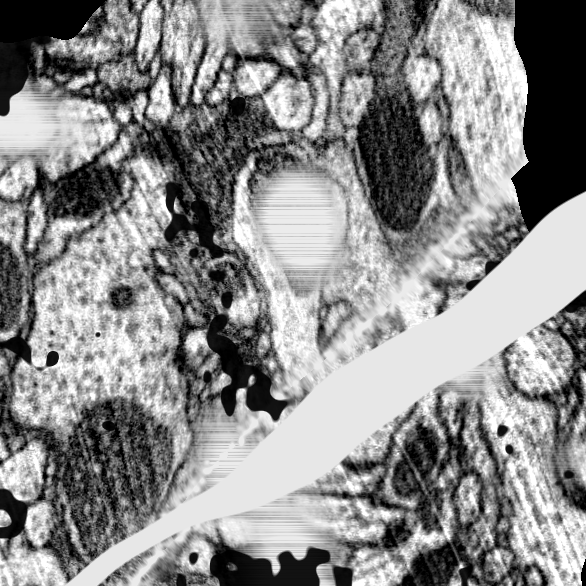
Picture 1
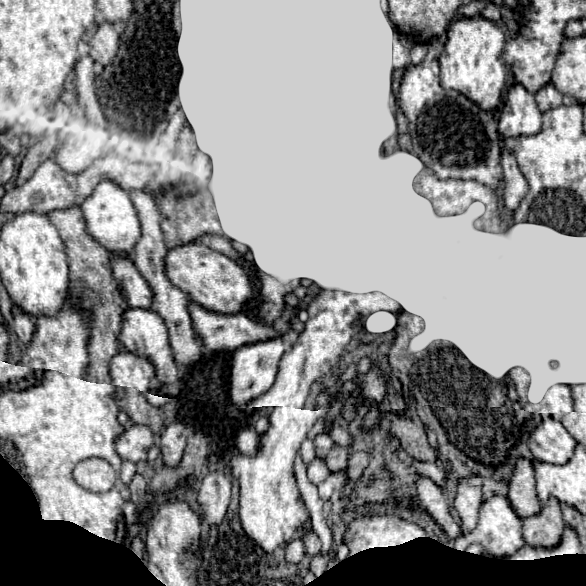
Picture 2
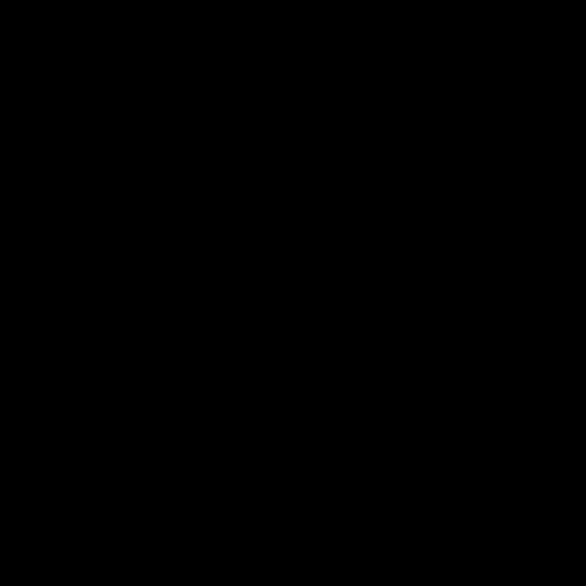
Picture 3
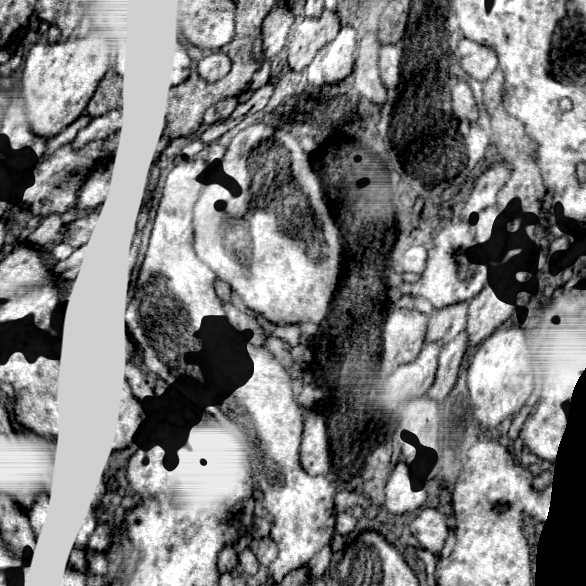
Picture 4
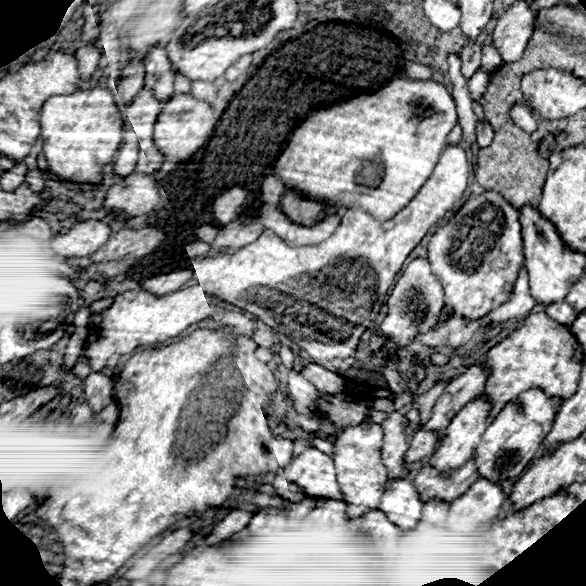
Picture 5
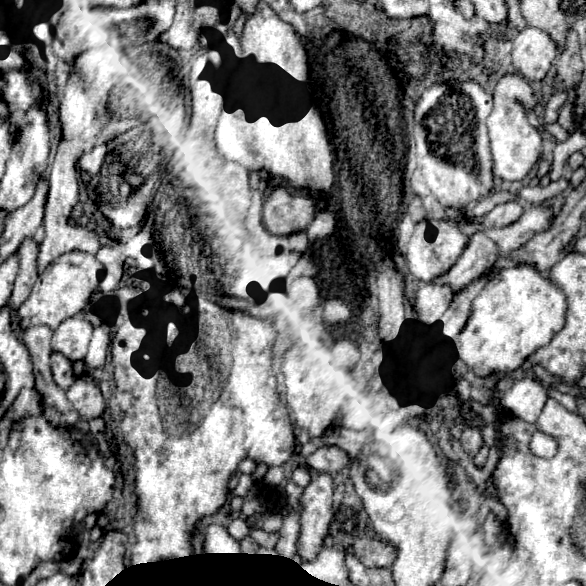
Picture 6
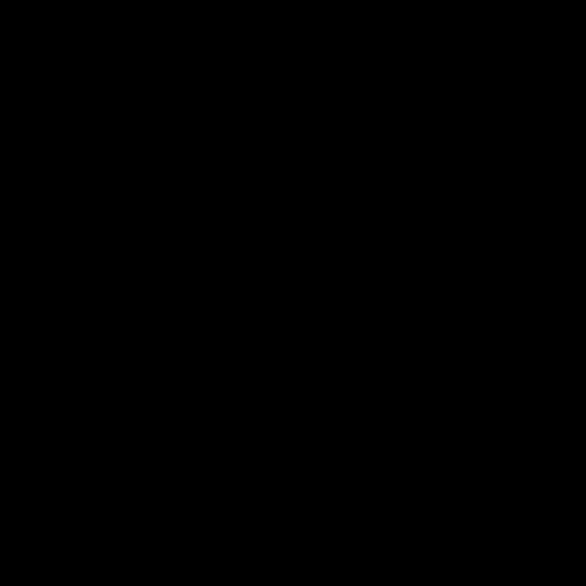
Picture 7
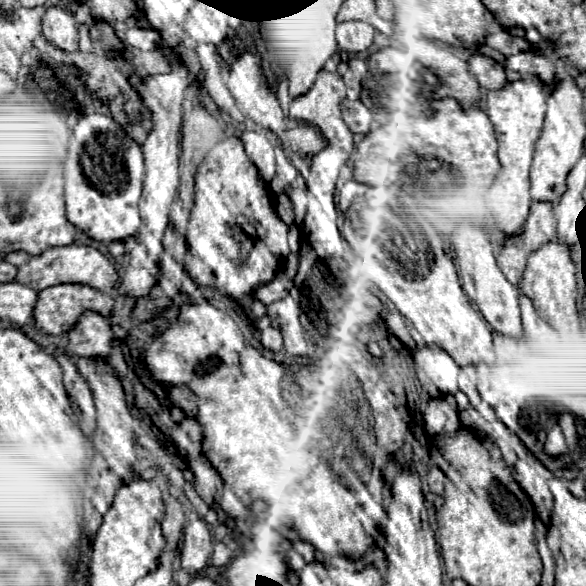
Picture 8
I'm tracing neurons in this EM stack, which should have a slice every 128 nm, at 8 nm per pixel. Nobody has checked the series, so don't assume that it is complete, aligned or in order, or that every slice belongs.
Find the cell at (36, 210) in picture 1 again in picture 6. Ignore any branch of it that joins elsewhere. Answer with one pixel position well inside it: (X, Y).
(22, 223)

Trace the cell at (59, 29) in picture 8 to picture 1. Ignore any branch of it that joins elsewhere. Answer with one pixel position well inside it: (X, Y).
(432, 129)

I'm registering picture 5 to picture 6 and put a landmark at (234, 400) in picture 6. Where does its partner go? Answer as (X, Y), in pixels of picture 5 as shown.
(177, 373)

